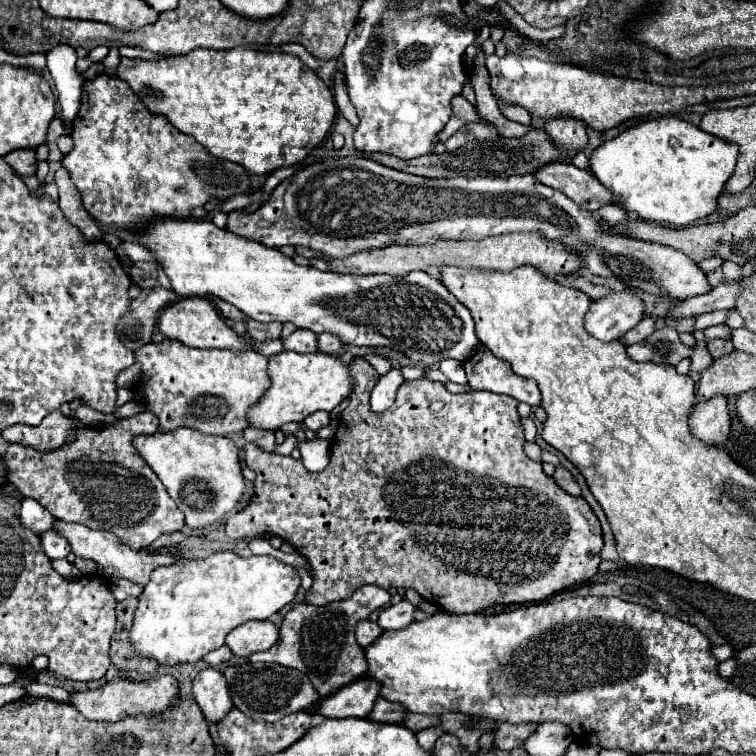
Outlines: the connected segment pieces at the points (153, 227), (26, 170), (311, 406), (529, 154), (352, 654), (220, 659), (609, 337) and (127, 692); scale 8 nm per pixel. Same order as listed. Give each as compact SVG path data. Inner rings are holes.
M161 217L135 231L133 241L151 251L179 297L215 295L261 323L291 321L315 335L331 333L347 345L391 347L427 367L443 359L465 361L479 345L469 309L441 281L423 271L411 271L405 277L325 273L301 267L279 249L269 249L203 219Z
M17 149L5 155L5 161L13 167L13 171L21 177L35 175L37 171L37 157L33 149Z
M281 351L269 357L269 377L271 387L249 411L249 423L263 429L279 429L283 423L301 423L307 415L315 411L333 411L343 399L353 391L353 377L349 373L349 363L343 363L337 355L323 351L315 353L293 353Z
M533 129L519 139L505 139L505 137L501 137L497 141L469 139L463 147L459 147L455 151L447 151L443 155L431 153L431 155L417 157L411 161L397 159L391 155L379 155L379 153L367 155L367 157L375 159L381 165L387 165L391 169L421 175L421 177L469 177L471 179L471 177L479 177L479 175L489 175L489 177L509 177L509 175L525 175L525 173L533 175L533 171L537 171L539 165L555 163L555 161L569 161L569 159L573 159L575 153L577 151L559 149L543 129Z
M363 585L345 601L333 601L323 607L307 603L295 605L293 611L289 611L283 619L283 625L279 629L279 641L263 653L253 653L249 661L277 663L303 671L313 683L315 691L321 697L327 697L365 675L367 661L363 655L363 647L359 647L355 641L355 625L369 619L369 615L379 607L387 605L389 599L391 595L385 589L377 585Z
M223 645L223 647L219 647L217 651L213 651L213 653L207 653L207 655L203 657L203 661L205 661L205 663L209 663L211 667L219 667L219 665L227 663L231 655L233 655L233 653L231 653L231 649L229 649L227 645Z
M613 291L591 303L585 313L585 331L599 341L615 341L643 317L645 307L635 291Z
M157 675L153 679L145 681L133 681L125 677L115 677L107 681L99 689L87 689L87 691L75 691L69 697L69 703L75 705L75 709L85 717L93 721L119 721L127 715L139 715L139 713L149 713L157 715L171 707L171 703L179 697L179 687L177 679L171 675Z

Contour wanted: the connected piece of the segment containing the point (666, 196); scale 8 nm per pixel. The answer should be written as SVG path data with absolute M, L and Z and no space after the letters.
M657 117L645 123L633 125L625 129L619 137L599 145L591 155L591 173L613 191L615 203L619 203L625 211L635 211L645 221L669 223L675 227L683 227L693 223L695 219L703 219L717 209L717 199L725 189L725 183L735 171L739 147L731 141L713 137L689 121L679 117Z

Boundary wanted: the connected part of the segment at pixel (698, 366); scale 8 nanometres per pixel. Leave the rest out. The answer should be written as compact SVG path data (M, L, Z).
M693 334L696 340L695 349L693 349L693 353L691 353L691 371L695 371L695 373L701 373L701 371L705 371L707 367L711 367L711 363L713 363L713 359L711 359L711 355L709 355L709 351L706 349L705 338L698 338L696 334Z

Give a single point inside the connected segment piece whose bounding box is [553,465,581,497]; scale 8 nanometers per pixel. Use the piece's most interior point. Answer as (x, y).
(564, 479)

